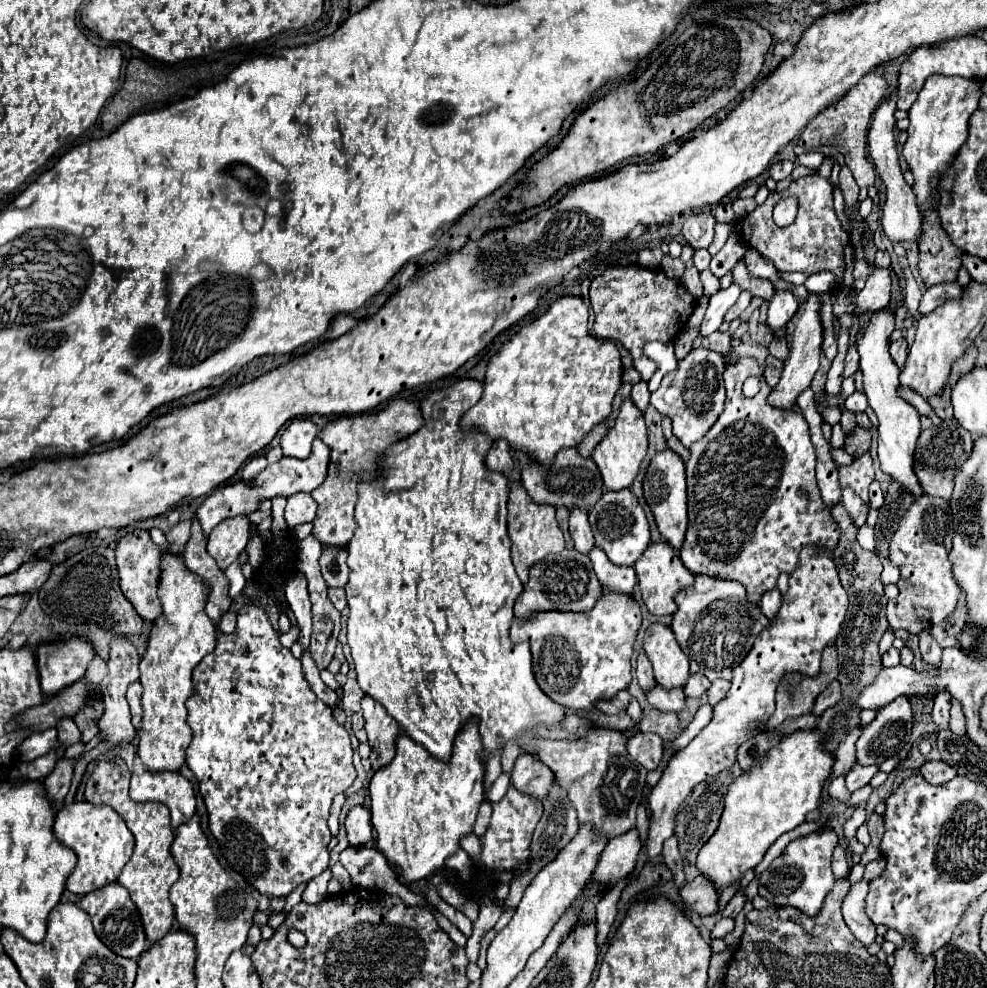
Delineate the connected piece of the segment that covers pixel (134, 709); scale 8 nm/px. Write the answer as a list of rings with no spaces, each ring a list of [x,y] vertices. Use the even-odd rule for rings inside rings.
[[[131,683],[129,689],[127,689],[127,701],[129,701],[129,707],[131,707],[131,721],[133,721],[133,727],[135,729],[141,729],[141,683]]]

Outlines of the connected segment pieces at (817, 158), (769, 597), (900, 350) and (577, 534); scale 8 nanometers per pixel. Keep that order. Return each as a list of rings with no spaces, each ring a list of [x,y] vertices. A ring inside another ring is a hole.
[[[809,152],[809,155],[799,157],[799,163],[803,163],[805,167],[811,167],[815,171],[821,167],[821,161],[823,161],[823,155],[819,155],[818,152]]]
[[[777,589],[767,591],[767,595],[763,595],[759,607],[767,615],[767,619],[773,621],[777,617],[777,613],[779,613],[779,607],[781,607],[781,593]]]
[[[901,337],[899,341],[891,343],[891,357],[893,361],[903,369],[905,367],[905,361],[907,361],[907,341]]]
[[[575,509],[571,511],[571,517],[569,517],[569,531],[571,531],[571,537],[575,541],[575,549],[581,551],[581,553],[589,553],[591,547],[595,547],[593,543],[593,533],[591,533],[591,527],[589,527],[589,521],[587,521],[587,513],[581,511],[581,509]]]

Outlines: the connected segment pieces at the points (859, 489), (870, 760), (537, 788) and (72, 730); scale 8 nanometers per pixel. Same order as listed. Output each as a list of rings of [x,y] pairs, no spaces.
[[[867,451],[867,455],[853,459],[851,465],[839,467],[839,485],[851,487],[855,491],[855,495],[859,495],[867,507],[871,507],[869,495],[867,495],[871,481],[873,481],[873,461],[871,461],[869,451]]]
[[[907,697],[895,699],[863,727],[857,741],[857,763],[881,765],[885,759],[899,755],[911,737],[913,713]]]
[[[521,753],[511,773],[511,785],[517,791],[529,795],[531,799],[537,799],[539,803],[543,803],[547,799],[547,793],[553,787],[553,773],[541,761],[535,761],[531,759],[531,755]]]
[[[61,719],[57,723],[57,731],[59,731],[59,743],[63,747],[71,747],[71,745],[81,743],[81,731],[73,723],[73,719]]]

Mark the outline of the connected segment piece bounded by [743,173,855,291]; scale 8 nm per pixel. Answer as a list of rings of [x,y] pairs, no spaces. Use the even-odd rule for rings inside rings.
[[[817,173],[793,181],[783,193],[771,193],[763,205],[749,213],[743,219],[743,241],[749,247],[755,247],[763,257],[773,261],[777,271],[801,271],[805,275],[831,271],[835,275],[835,291],[855,289],[855,251],[849,233],[843,229],[833,209],[833,185]],[[785,197],[795,197],[799,201],[799,211],[789,227],[777,227],[773,221],[773,207]]]

